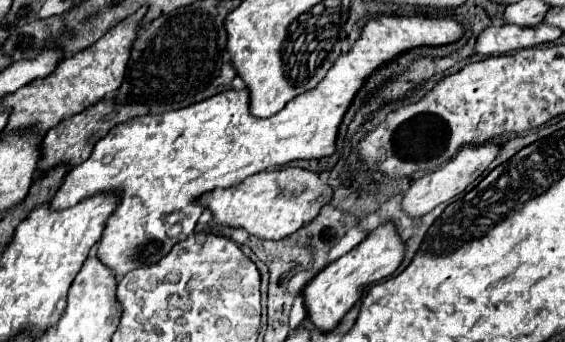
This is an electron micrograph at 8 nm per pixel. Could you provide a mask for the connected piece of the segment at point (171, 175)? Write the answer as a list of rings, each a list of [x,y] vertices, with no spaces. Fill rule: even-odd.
[[[375,18],[363,28],[361,38],[353,48],[337,58],[335,66],[315,90],[293,98],[271,118],[251,116],[247,90],[225,90],[181,110],[131,118],[129,122],[117,124],[101,138],[89,160],[67,172],[49,206],[51,210],[71,208],[101,192],[115,192],[119,196],[119,204],[105,222],[105,230],[97,242],[97,258],[117,280],[121,280],[135,268],[157,264],[173,248],[177,240],[167,236],[171,226],[171,222],[167,222],[169,218],[177,216],[177,222],[181,222],[181,240],[193,232],[203,214],[203,206],[197,206],[193,202],[195,198],[213,188],[237,186],[247,176],[271,166],[333,154],[339,122],[355,92],[373,70],[393,60],[403,50],[455,42],[461,34],[463,28],[451,18]]]

